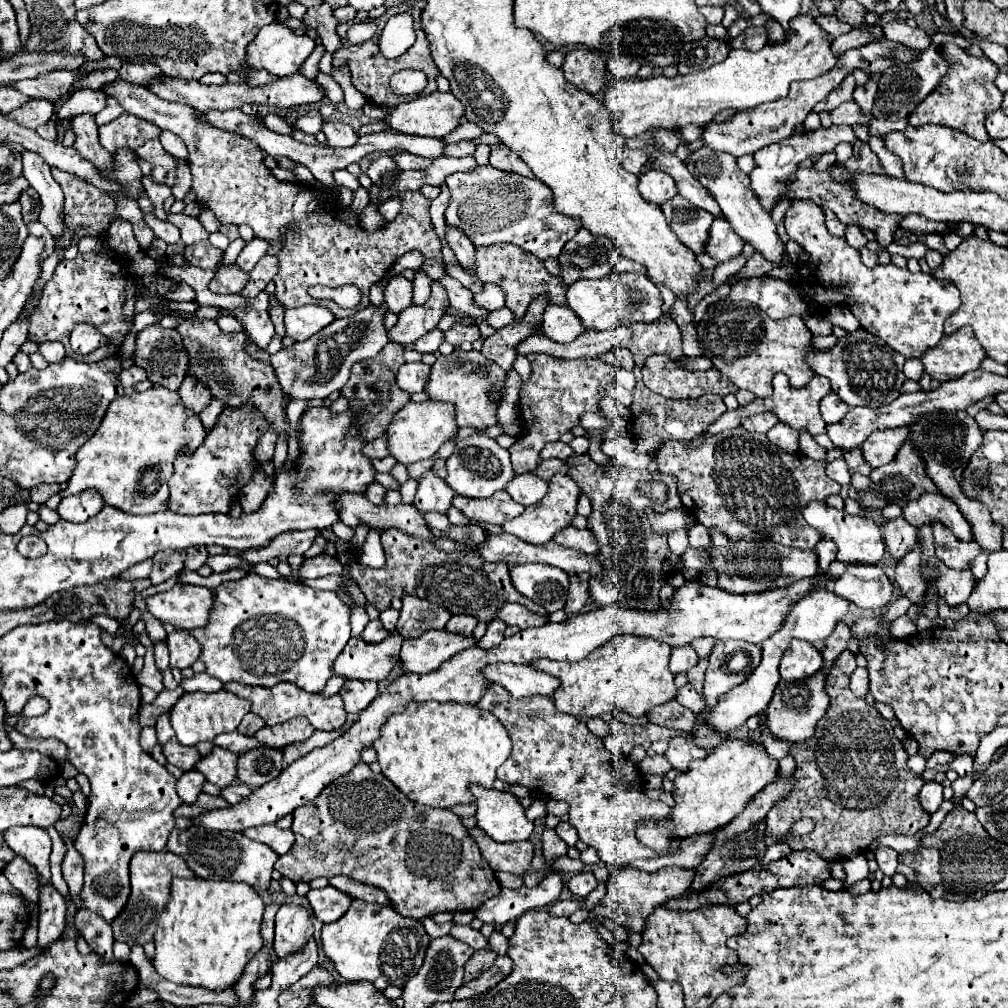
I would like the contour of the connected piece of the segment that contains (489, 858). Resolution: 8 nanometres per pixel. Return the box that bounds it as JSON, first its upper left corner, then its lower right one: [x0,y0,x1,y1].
[470,828,534,878]

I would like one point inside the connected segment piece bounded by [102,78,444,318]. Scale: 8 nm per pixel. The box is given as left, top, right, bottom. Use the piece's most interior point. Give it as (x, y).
(228, 174)

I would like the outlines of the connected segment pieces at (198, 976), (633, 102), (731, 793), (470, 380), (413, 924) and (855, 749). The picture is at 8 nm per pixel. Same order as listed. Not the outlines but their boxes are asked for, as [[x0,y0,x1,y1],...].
[[154,878,264,992],[604,15,838,138],[636,738,778,852],[426,350,506,430],[322,900,430,992],[766,650,930,860]]

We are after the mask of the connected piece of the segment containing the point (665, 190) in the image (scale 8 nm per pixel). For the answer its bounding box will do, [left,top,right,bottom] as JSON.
[638,170,676,204]

